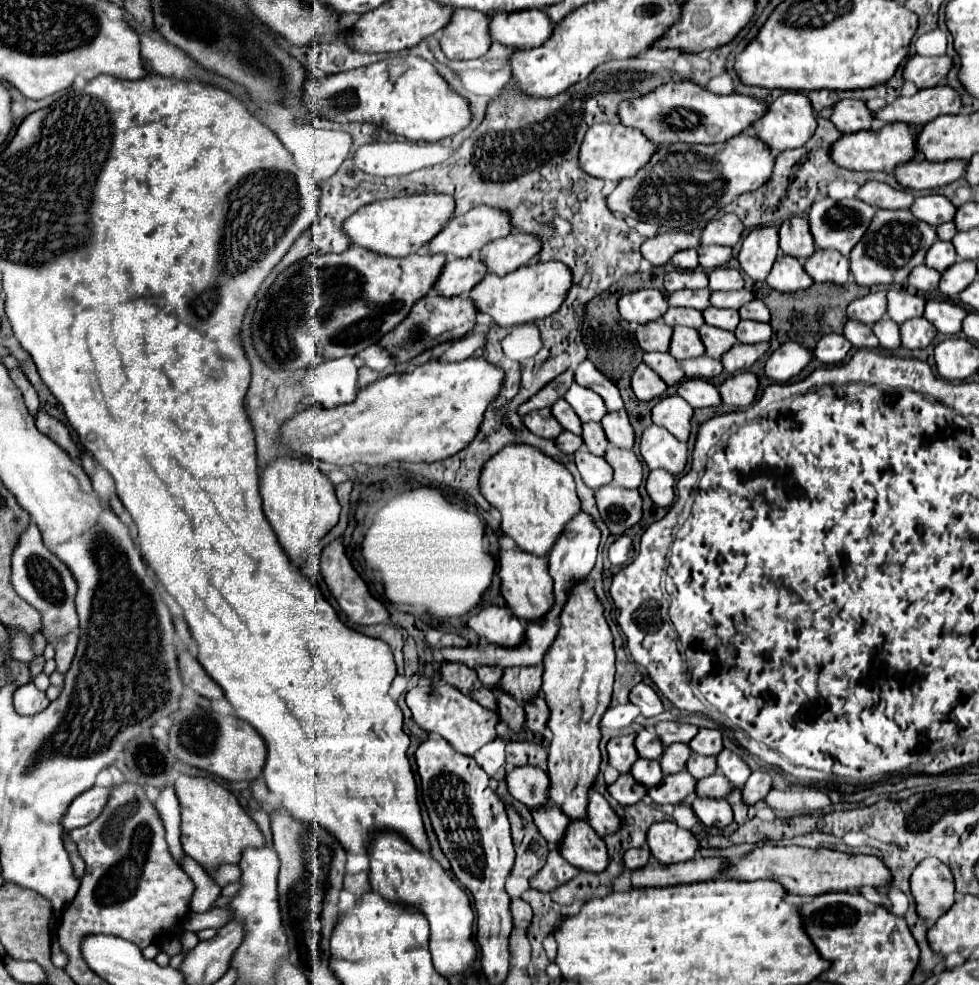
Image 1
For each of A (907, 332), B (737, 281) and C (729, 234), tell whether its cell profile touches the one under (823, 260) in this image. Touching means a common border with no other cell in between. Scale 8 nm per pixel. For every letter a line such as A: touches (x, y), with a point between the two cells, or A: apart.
A: apart
B: apart
C: apart

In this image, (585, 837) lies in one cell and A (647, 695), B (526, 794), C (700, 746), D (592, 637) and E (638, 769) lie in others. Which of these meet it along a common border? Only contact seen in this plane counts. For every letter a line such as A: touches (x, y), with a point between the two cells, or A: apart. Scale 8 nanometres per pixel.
A: apart
B: apart
C: apart
D: touches (580, 820)
E: apart

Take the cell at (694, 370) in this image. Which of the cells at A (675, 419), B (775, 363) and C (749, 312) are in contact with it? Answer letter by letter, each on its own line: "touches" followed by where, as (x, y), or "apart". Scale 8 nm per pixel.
A: apart
B: apart
C: apart

